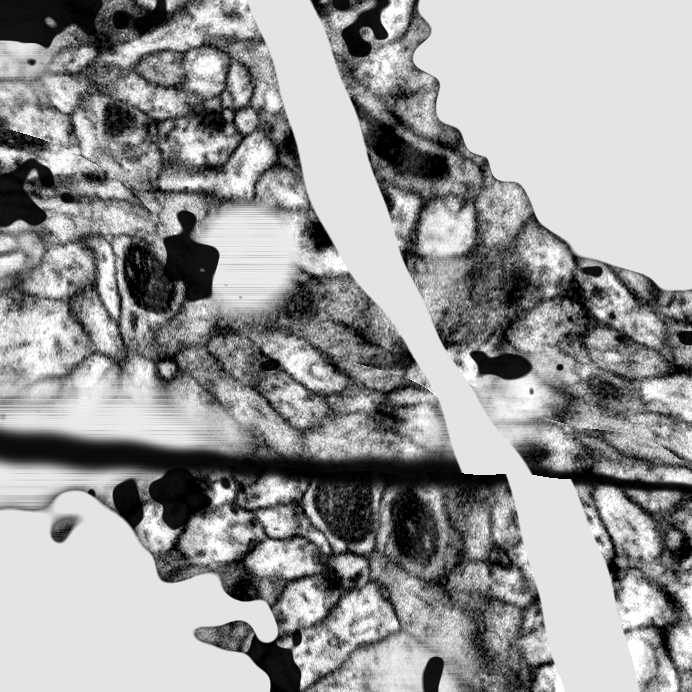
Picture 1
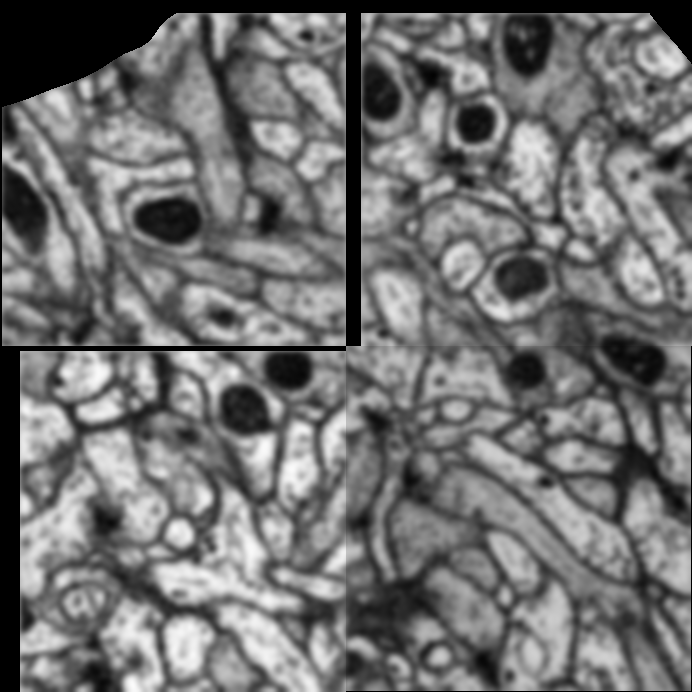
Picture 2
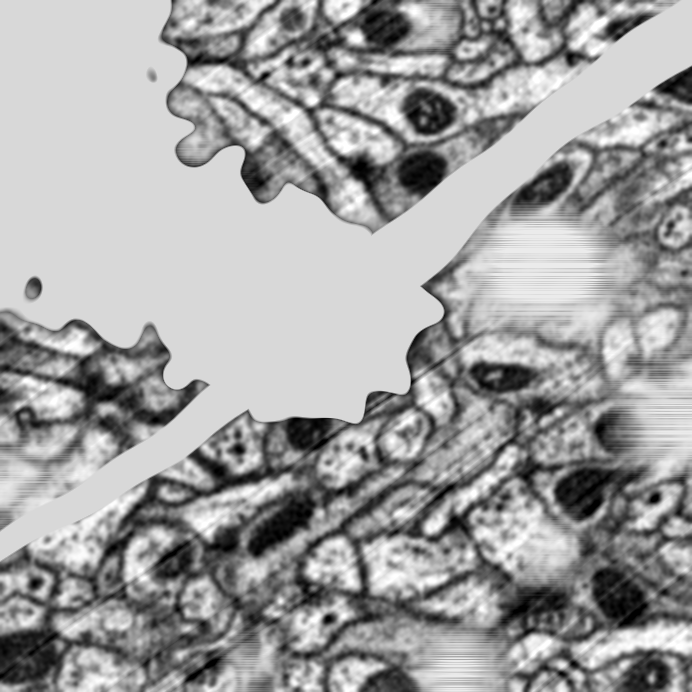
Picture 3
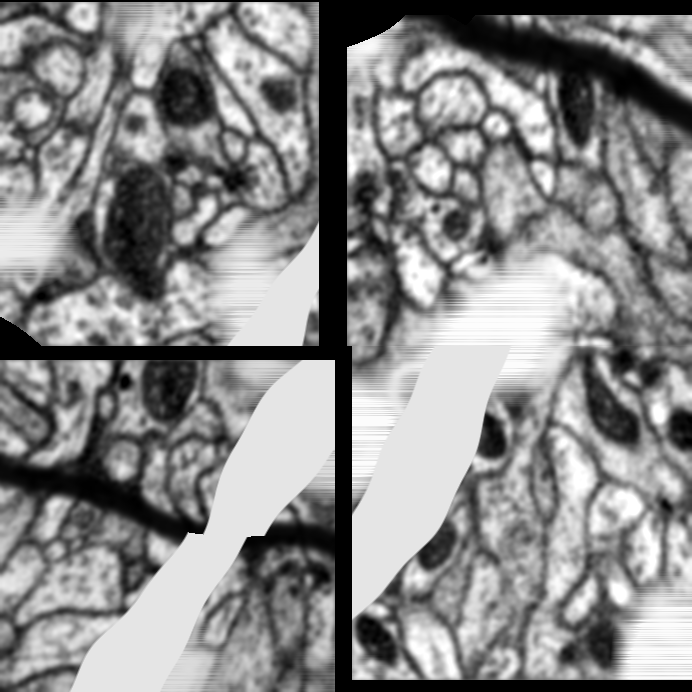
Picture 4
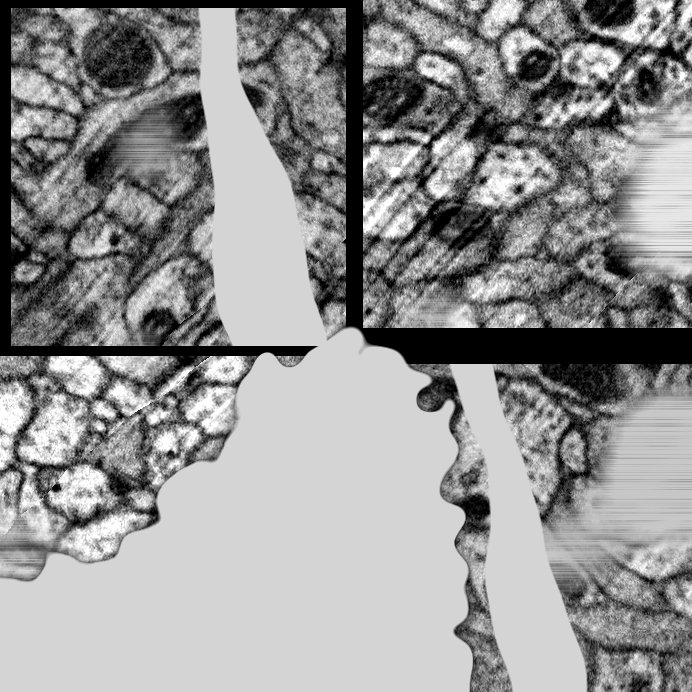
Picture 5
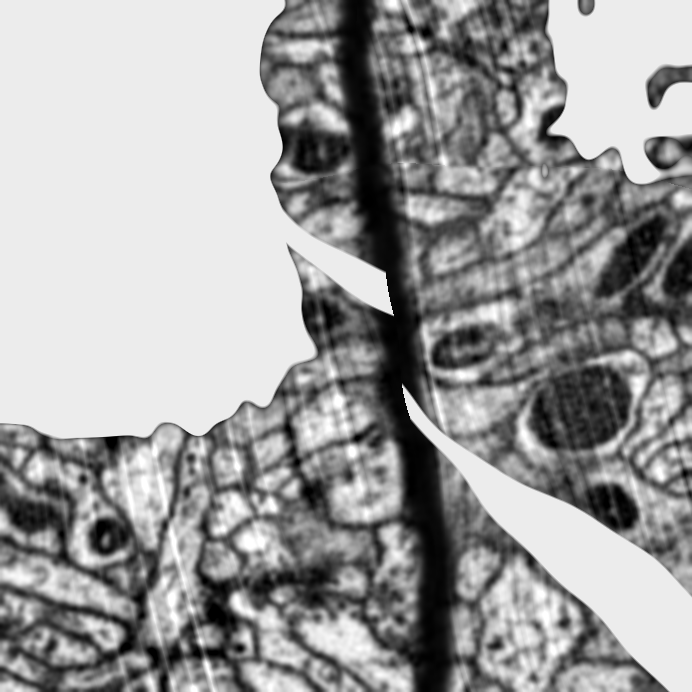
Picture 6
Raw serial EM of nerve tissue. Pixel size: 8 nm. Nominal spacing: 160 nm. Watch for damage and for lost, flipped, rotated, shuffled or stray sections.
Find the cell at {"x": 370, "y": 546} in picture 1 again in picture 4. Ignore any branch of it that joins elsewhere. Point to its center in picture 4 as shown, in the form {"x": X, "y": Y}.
{"x": 215, "y": 632}

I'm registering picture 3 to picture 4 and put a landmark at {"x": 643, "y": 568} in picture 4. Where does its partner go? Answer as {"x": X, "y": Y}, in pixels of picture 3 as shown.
{"x": 676, "y": 322}

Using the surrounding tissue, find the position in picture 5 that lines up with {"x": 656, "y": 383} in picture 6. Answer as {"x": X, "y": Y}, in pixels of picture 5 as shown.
{"x": 52, "y": 39}

